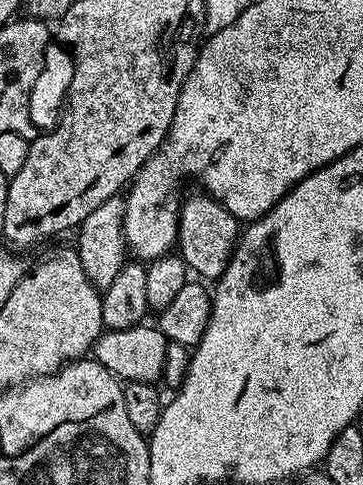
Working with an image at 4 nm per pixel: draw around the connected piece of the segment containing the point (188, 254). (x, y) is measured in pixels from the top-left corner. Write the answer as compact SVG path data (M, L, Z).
M205 192L190 194L181 201L178 214L177 253L186 261L187 267L194 270L199 279L216 280L228 268L234 254L234 245L240 237L240 220L224 204Z

